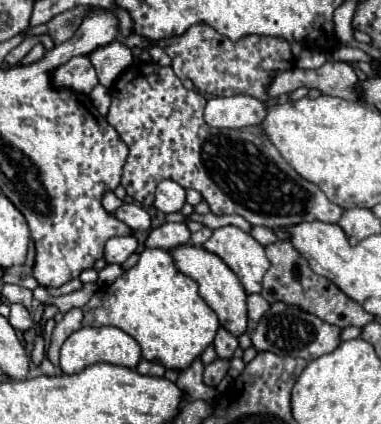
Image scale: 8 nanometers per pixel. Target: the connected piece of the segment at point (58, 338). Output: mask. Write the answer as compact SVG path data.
M73 308L55 326L53 336L51 336L51 346L49 346L49 352L47 352L47 358L51 360L51 364L55 368L59 368L59 348L61 348L61 344L69 338L69 334L73 334L75 330L81 328L81 322L83 322L83 310L81 308Z

